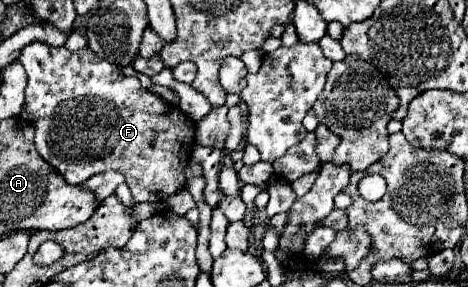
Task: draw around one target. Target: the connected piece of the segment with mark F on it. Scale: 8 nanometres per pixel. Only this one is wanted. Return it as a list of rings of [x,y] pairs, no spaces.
[[[31,42],[27,44],[23,50],[21,50],[21,64],[25,66],[27,70],[27,76],[29,76],[29,82],[27,82],[27,88],[25,88],[25,110],[29,110],[31,114],[31,122],[35,126],[35,144],[37,144],[37,152],[43,156],[43,160],[47,160],[57,172],[61,172],[61,176],[69,182],[69,184],[81,184],[85,182],[89,176],[95,176],[99,172],[105,172],[105,170],[119,170],[123,176],[125,176],[125,182],[133,194],[133,200],[139,204],[139,202],[163,202],[165,198],[177,194],[179,190],[185,188],[185,166],[189,164],[189,158],[191,158],[191,152],[193,152],[193,146],[195,146],[195,122],[189,120],[181,108],[177,104],[171,104],[171,102],[165,102],[161,100],[159,96],[151,94],[147,88],[141,86],[141,82],[133,76],[125,76],[117,66],[109,64],[107,60],[101,60],[97,56],[93,56],[93,50],[89,46],[77,50],[77,52],[69,52],[65,46],[61,48],[55,48],[55,46],[49,46],[49,44],[43,44],[43,42]]]

